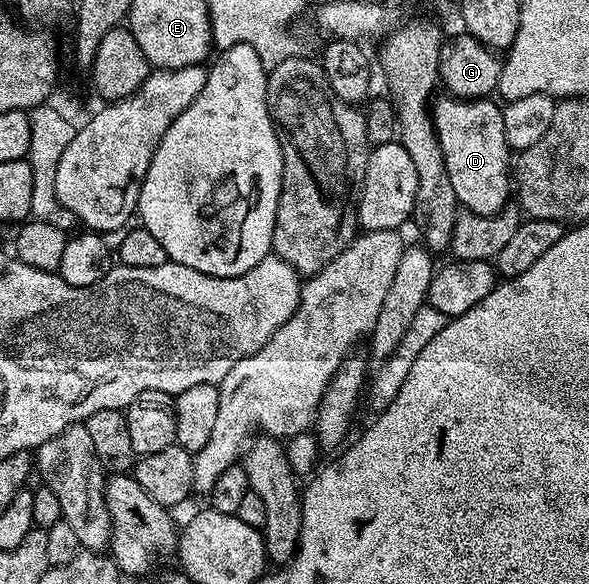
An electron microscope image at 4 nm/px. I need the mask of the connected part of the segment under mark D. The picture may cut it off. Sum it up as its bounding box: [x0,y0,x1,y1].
[432,96,511,216]

